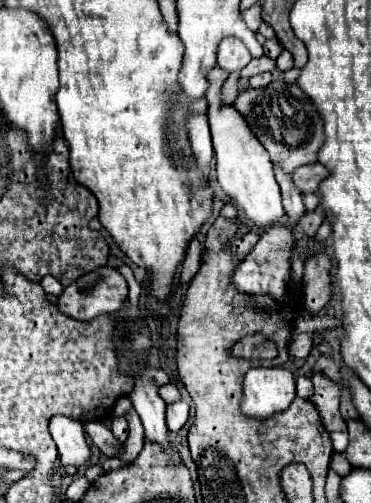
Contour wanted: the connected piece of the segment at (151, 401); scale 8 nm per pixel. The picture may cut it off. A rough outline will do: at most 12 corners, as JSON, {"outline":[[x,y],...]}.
{"outline":[[144,368],[130,400],[146,440],[156,442],[174,468],[182,466],[168,440],[166,404],[158,388],[168,384],[164,370]]}

